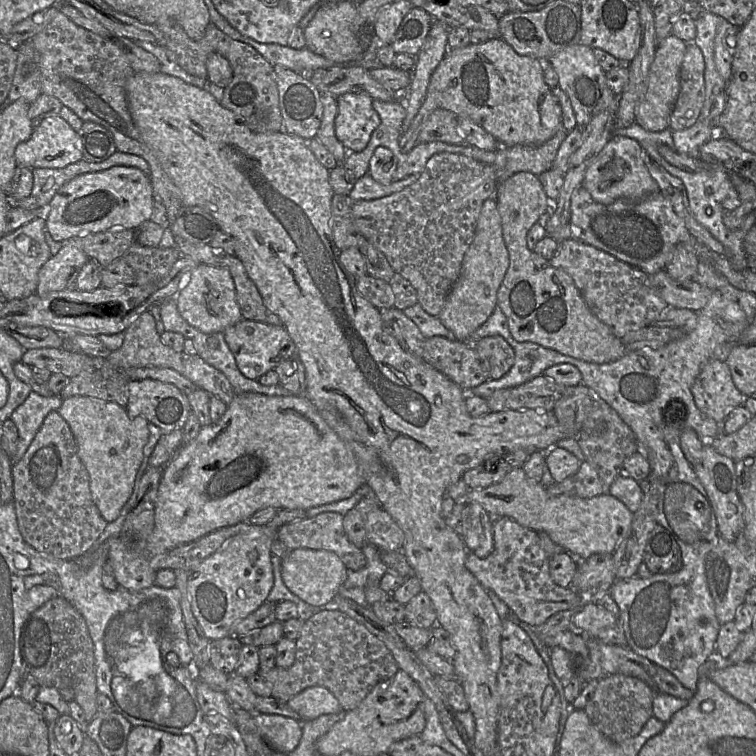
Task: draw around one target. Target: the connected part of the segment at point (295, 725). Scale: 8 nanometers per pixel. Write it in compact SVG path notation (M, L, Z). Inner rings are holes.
M255 714L255 721L263 738L275 750L289 754L301 741L302 721L275 714Z

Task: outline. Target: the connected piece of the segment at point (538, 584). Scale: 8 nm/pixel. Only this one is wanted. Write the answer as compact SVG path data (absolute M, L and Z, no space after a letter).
M507 516L493 518L493 550L485 558L467 553L465 567L486 589L496 593L523 622L538 626L559 611L580 608L592 598L580 596L572 587L561 587L551 578L550 557L540 544L538 532Z

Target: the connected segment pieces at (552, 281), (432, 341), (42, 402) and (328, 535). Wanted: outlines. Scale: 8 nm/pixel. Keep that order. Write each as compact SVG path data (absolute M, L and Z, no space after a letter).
M518 172L510 176L498 184L496 202L503 240L509 254L509 267L497 291L497 305L507 318L512 337L518 342L533 342L590 363L604 364L622 358L627 353L625 345L591 312L571 276L563 269L553 267L548 260L527 247L528 231L546 217L552 207L552 201L546 195L538 176L530 172Z
M441 336L428 338L423 345L422 358L463 391L489 380L474 346L467 342L448 340Z
M30 391L25 401L13 411L9 419L17 429L18 440L16 453L11 458L12 463L19 461L24 456L45 417L51 411L57 411L62 401L58 395L43 397Z
M324 512L289 522L277 530L277 537L289 550L308 548L334 552L349 570L360 570L366 564L366 557L361 548L356 547L347 538L343 529L343 515L340 513Z

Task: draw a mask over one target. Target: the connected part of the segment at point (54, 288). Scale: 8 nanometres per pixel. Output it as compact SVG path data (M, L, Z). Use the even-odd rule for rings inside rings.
M68 241L61 243L60 250L39 271L36 294L47 295L73 287L77 274L89 260L85 253Z

